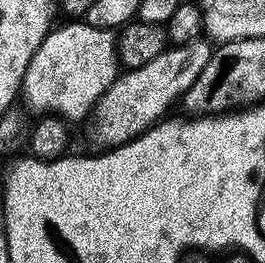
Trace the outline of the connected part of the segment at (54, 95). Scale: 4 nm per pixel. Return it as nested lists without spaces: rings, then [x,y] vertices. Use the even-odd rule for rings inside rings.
[[[64,21],[61,25],[53,26],[48,35],[42,41],[42,45],[38,45],[38,49],[34,53],[34,57],[30,57],[30,65],[26,65],[26,73],[24,74],[24,85],[22,88],[22,99],[25,99],[34,110],[40,111],[36,113],[43,113],[44,115],[58,115],[65,121],[73,121],[72,119],[87,120],[93,113],[93,107],[96,102],[102,97],[108,89],[110,89],[114,80],[118,76],[118,60],[116,58],[116,35],[107,27],[95,27],[86,21]]]

